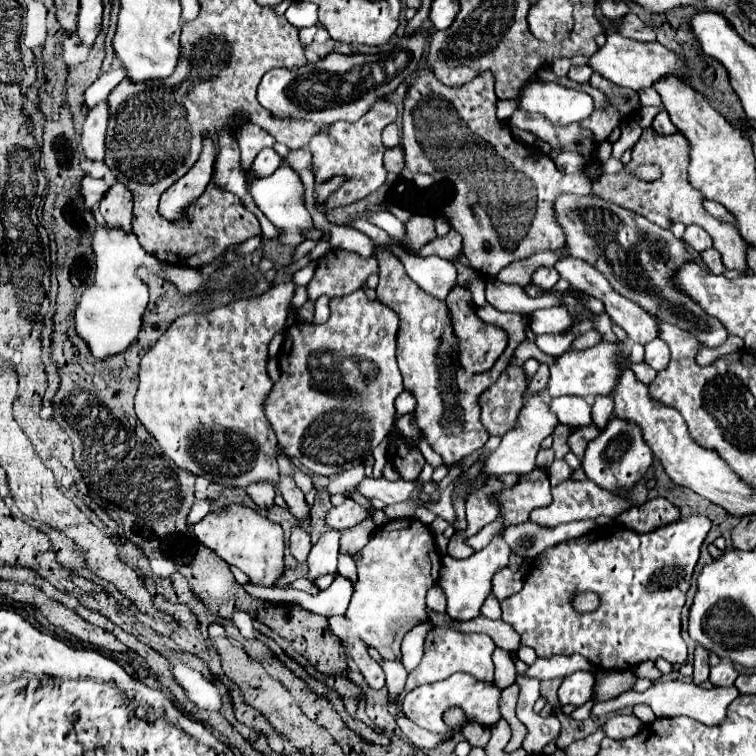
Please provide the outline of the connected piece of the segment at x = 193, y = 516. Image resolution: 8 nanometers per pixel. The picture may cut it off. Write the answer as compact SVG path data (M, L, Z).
M207 498L207 500L199 500L199 502L193 504L187 520L189 520L191 524L195 524L195 522L199 522L203 516L207 516L209 512L211 512L211 500L209 500L209 498Z

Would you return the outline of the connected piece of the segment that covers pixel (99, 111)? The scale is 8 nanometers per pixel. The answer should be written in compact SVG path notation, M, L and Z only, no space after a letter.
M99 102L95 104L85 118L81 144L83 152L89 160L99 160L105 156L105 132L107 132L107 120L109 120L109 104Z

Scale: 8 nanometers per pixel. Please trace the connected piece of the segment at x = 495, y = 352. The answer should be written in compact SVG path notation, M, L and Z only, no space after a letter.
M455 286L449 292L447 304L451 308L451 316L453 316L453 324L455 324L455 336L457 336L457 344L459 344L459 362L461 362L461 366L467 368L467 370L475 370L475 372L489 370L507 346L507 332L503 332L503 328L499 328L499 326L485 324L475 314L471 294L463 286Z

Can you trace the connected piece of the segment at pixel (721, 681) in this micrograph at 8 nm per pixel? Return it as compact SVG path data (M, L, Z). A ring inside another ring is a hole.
M721 662L721 664L717 664L717 666L711 668L709 680L711 680L715 686L731 686L737 676L739 676L739 674L737 674L737 670L735 670L735 666L733 666L731 662Z

